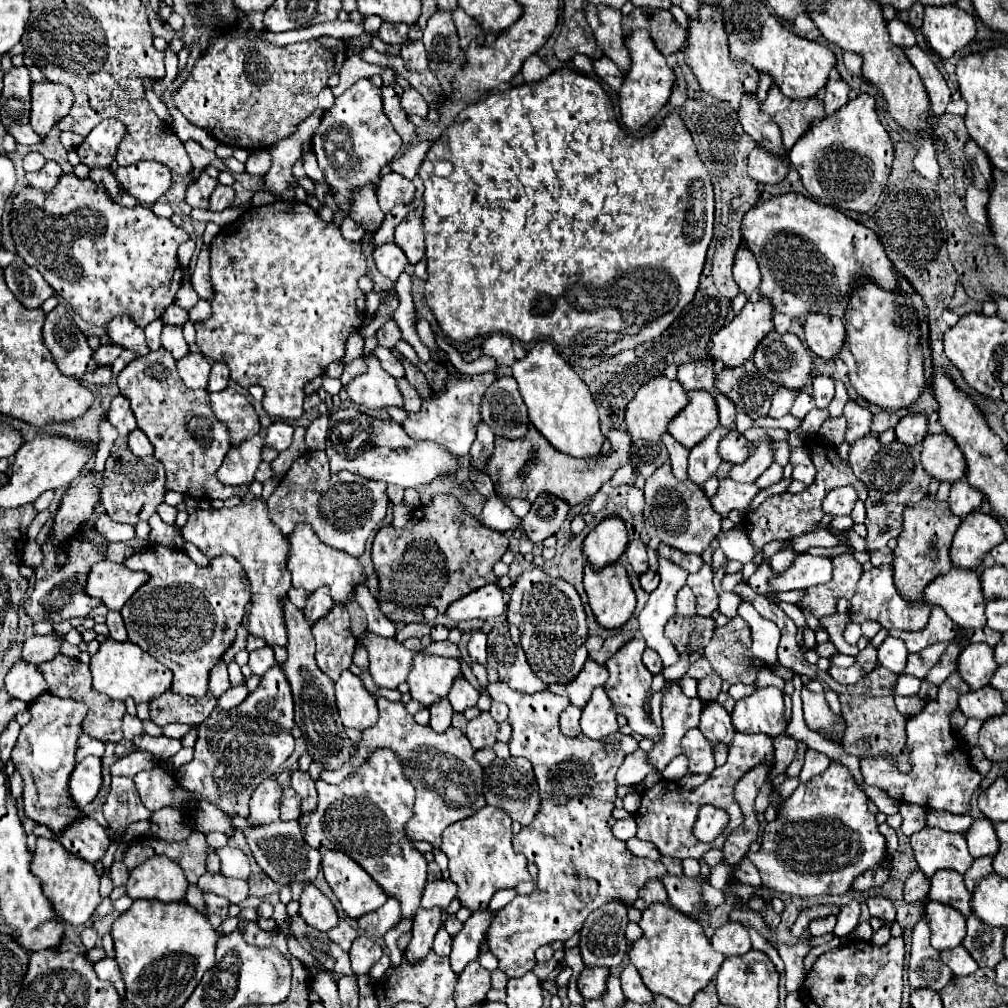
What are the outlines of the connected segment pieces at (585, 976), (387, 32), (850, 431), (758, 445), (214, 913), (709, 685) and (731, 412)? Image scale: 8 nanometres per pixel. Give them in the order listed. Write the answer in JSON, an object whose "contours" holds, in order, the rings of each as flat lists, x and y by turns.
{"contours":[[[585,967,577,979,579,993,583,999,599,999,605,993,609,979,609,969,605,967]],[[383,23,379,29,379,39,391,45,403,45,407,41,407,33,409,33,409,27,405,23,399,23,399,25]],[[849,401,845,405,845,419,847,419,847,431,845,431,845,441,855,443,869,435,871,431,871,411,867,407,857,405,855,401]],[[773,439,755,441,753,443,753,451,747,457,747,461,741,463,741,465,733,465,729,477,733,481,753,483,771,463,773,463]],[[205,893,205,903,207,903,207,913,209,917,215,919,225,919,229,915,229,901,225,897,213,895,213,893]],[[711,673,711,675,707,675,705,679,699,681,697,697,699,697,701,703,705,705,705,703,715,701,717,695,719,695,719,691,721,691,721,677,719,677,717,673]],[[723,393,715,395,717,405,719,405,719,417,721,417,721,425,729,431,735,431,735,405,731,403,731,399,727,399]]]}

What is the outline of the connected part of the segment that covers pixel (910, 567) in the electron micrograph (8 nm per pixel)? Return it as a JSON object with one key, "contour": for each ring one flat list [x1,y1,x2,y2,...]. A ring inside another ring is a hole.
{"contour":[[925,497,923,501,907,507,903,513,903,533,897,537,895,547,895,587,903,599,917,603,923,599,923,589,939,575,945,575,953,565,949,559,949,547,961,519,955,517,947,503,939,503,935,497]]}

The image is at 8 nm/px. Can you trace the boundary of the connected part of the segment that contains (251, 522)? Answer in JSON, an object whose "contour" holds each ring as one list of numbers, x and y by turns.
{"contour":[[253,497,231,509,197,509,189,515,185,527,181,529,181,535,207,557,231,555,239,559,251,587,249,633,267,639,269,645,287,645,283,599,291,587,291,575,285,567,289,543,287,537,269,519,267,503,261,497]]}

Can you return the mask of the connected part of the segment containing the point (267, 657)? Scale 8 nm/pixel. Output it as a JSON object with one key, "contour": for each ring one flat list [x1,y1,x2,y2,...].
{"contour":[[263,647,263,649,257,649,257,651,249,653,249,667,251,667,253,675,261,677,273,665,275,665,275,657,273,657,273,649,271,647]]}

